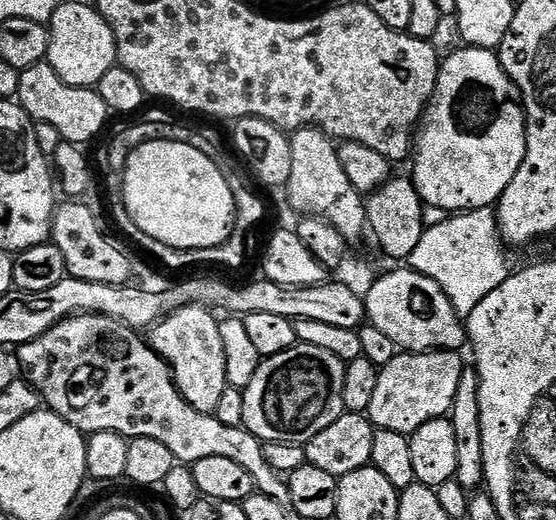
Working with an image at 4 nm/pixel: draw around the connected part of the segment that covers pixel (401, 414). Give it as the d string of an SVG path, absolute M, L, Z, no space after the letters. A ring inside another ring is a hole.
M423 351L400 353L388 366L381 368L376 381L376 393L368 418L375 428L395 431L407 437L420 425L449 416L452 401L456 397L456 385L464 370L463 356L456 351Z

